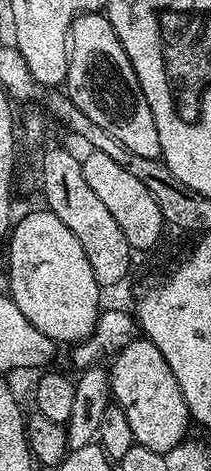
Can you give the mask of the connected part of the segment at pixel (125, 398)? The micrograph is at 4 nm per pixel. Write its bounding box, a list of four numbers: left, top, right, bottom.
[108,338,190,453]

